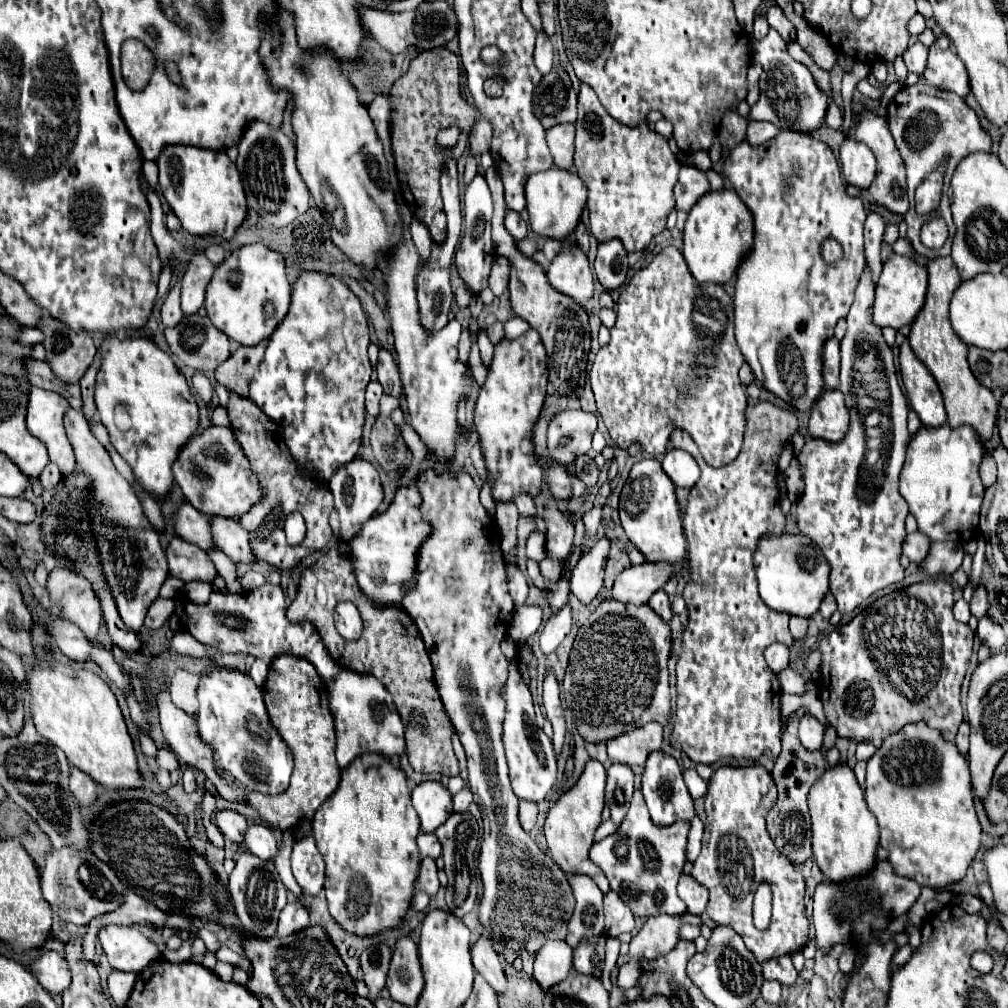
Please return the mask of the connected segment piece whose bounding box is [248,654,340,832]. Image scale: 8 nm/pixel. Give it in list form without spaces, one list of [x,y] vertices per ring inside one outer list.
[[[278,656],[270,664],[270,672],[264,684],[264,702],[270,714],[272,726],[278,730],[282,740],[288,744],[294,756],[292,784],[284,794],[264,796],[258,792],[248,794],[248,804],[268,822],[274,830],[286,830],[300,820],[312,820],[318,806],[338,788],[340,766],[334,758],[334,722],[328,708],[328,692],[318,672],[300,656]]]

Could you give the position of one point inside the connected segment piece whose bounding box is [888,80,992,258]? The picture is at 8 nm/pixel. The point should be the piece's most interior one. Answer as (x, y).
(931, 127)

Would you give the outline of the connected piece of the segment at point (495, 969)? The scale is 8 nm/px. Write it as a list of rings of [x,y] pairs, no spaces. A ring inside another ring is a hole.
[[[482,934],[476,940],[476,944],[472,946],[472,964],[474,964],[476,972],[480,972],[486,978],[486,982],[490,982],[490,986],[498,994],[502,994],[506,990],[504,970],[502,970],[502,958],[494,950],[492,938],[488,934]]]

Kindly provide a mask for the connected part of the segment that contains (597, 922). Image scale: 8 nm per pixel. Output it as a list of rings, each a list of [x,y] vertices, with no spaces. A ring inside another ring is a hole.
[[[566,874],[566,880],[576,898],[576,908],[568,920],[566,942],[574,948],[578,940],[592,938],[604,930],[604,912],[602,912],[602,892],[588,876]]]

